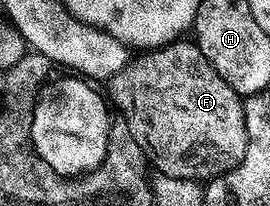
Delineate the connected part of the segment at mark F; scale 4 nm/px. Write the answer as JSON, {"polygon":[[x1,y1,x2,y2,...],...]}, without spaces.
{"polygon":[[179,38,162,48,143,51,131,58,124,70,110,77,108,87,109,103,116,112,118,107,119,114,126,119,126,128,130,131,129,139,133,147,139,153,146,152,148,159,155,159,154,164,161,175,175,176,177,180,201,177,203,181,209,182,216,176,231,172,244,158,248,134,244,122,243,97,232,90,232,86,228,86,228,82,224,82,220,74,216,74,212,62,204,58,197,43]]}

